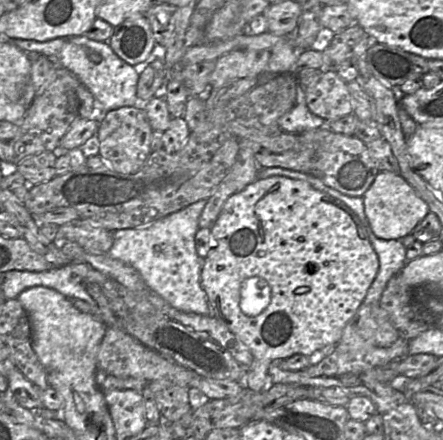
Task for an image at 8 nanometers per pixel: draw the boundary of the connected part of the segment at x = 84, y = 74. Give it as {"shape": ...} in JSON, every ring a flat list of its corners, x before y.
{"shape":[[84,34,69,37,58,59,100,102,99,111,108,112,124,106,133,106,136,103,140,74,135,70,134,65,122,60,107,42,93,40]]}

